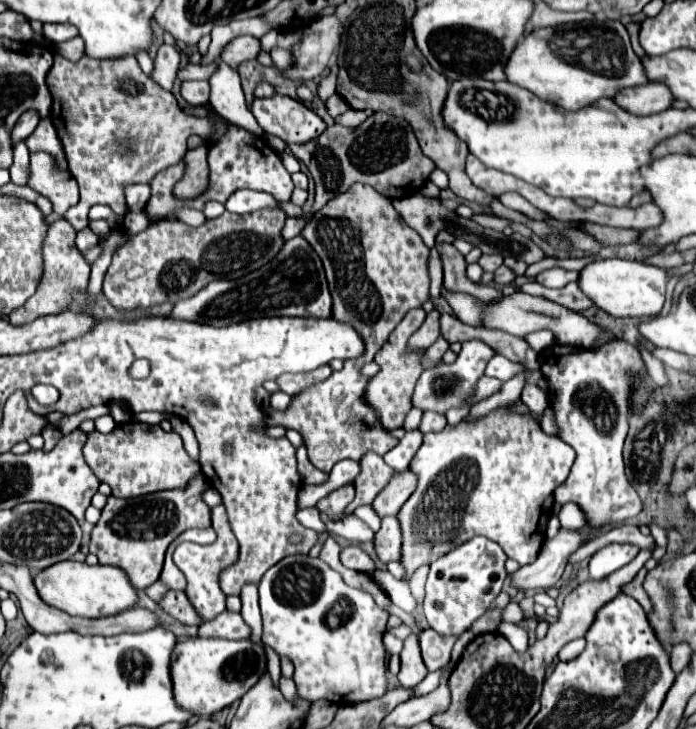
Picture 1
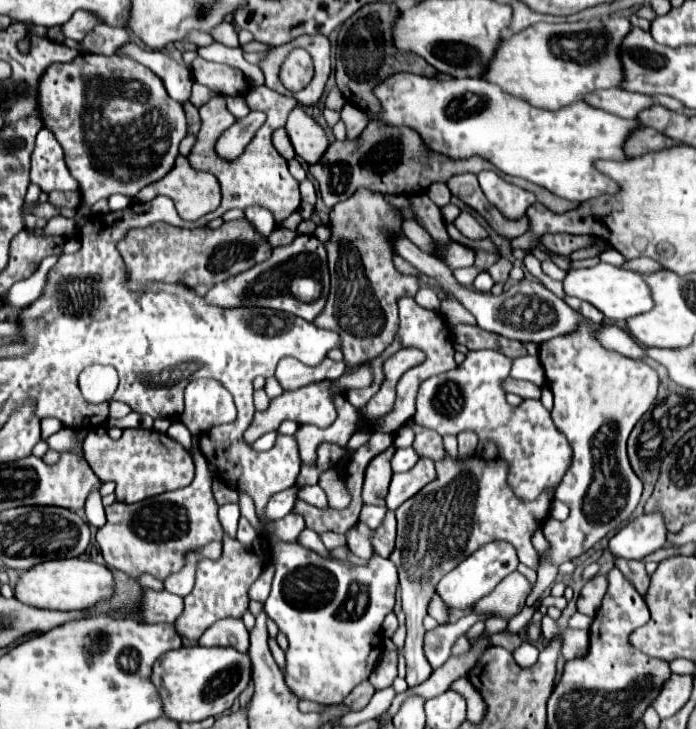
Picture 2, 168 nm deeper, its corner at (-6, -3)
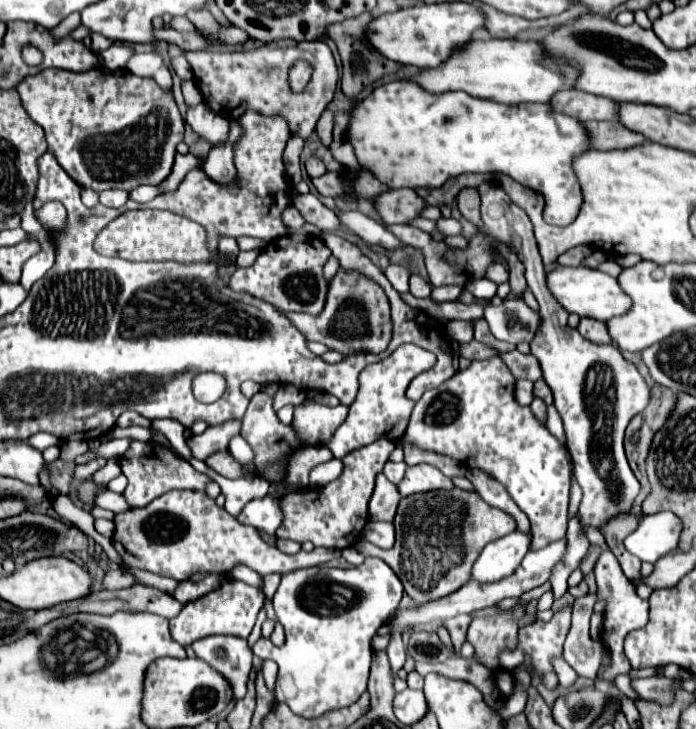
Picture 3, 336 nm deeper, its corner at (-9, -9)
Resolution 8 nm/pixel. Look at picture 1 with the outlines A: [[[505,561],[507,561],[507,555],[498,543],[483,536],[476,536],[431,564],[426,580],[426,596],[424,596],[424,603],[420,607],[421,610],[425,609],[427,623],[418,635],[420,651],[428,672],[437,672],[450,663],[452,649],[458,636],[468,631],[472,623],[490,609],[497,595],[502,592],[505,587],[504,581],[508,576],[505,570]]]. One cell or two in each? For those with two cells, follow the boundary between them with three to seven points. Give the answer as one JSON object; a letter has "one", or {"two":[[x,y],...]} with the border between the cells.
{"A":{"two":[[426,626],[433,628],[443,635],[454,634],[457,636]]}}

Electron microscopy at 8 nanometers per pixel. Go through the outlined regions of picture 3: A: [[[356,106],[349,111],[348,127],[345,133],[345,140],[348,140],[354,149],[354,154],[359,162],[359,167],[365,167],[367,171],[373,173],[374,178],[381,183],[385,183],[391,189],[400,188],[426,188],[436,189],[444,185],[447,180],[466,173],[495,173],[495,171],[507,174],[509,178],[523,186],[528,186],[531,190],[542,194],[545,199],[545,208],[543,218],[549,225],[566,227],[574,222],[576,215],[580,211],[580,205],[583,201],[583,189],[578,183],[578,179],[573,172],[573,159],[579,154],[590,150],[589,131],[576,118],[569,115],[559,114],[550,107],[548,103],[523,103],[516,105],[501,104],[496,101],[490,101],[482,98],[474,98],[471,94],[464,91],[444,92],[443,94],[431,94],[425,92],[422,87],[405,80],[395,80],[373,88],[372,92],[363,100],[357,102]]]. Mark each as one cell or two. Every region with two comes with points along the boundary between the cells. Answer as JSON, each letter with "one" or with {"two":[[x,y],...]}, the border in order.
{"A":"one"}

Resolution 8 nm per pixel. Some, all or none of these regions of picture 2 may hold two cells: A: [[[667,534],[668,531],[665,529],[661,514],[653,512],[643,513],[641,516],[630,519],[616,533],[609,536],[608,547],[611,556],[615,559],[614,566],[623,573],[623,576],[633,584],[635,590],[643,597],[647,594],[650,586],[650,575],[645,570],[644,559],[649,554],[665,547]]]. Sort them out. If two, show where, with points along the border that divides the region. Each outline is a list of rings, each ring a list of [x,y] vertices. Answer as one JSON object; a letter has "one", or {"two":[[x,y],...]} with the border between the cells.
{"A":{"two":[[615,559],[640,559],[643,561]]}}

